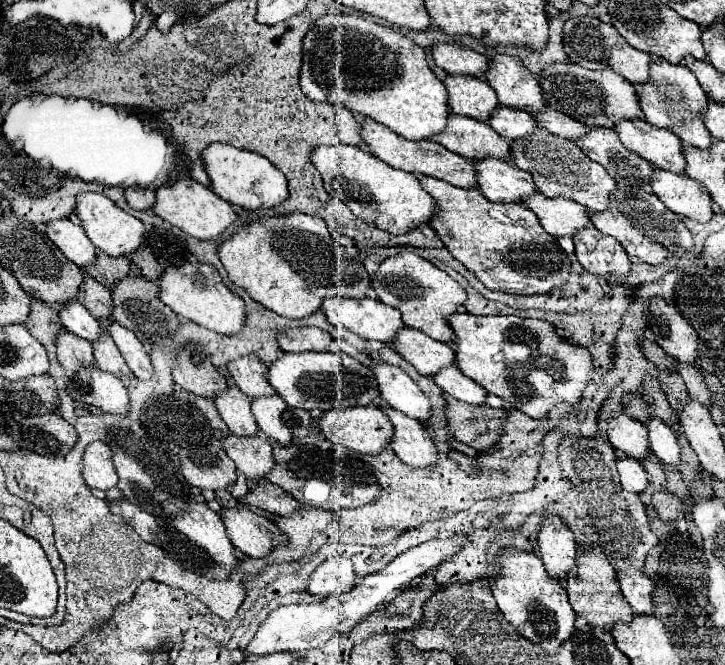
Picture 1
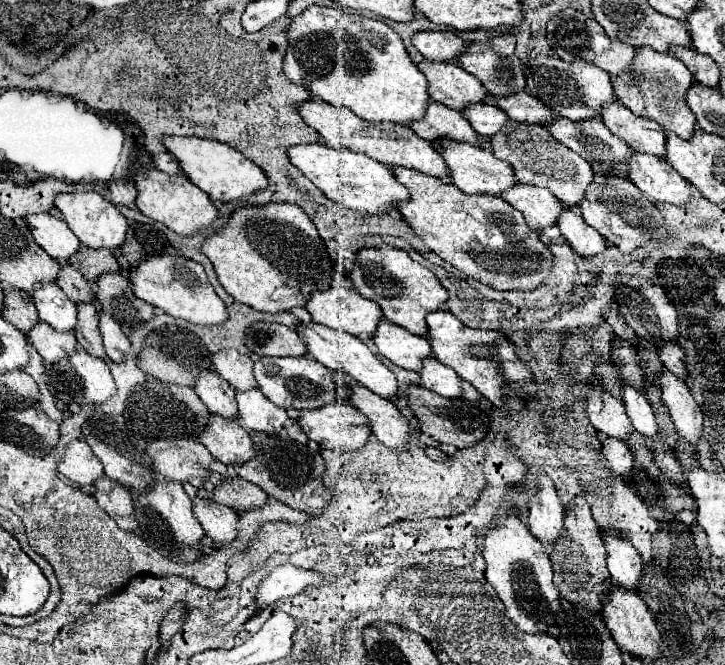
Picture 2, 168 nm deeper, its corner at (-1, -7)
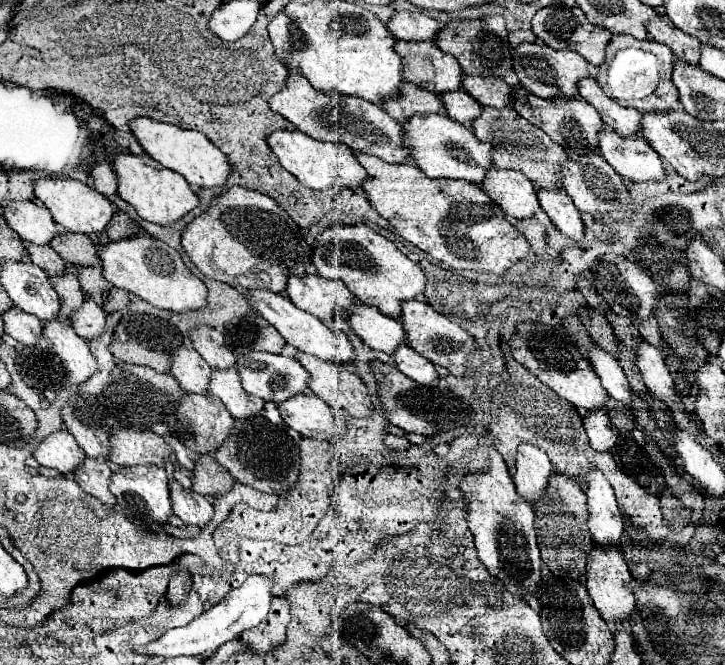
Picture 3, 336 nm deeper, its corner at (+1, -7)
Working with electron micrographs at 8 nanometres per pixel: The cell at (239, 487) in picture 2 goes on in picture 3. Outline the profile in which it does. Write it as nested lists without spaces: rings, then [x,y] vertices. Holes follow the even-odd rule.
[[[200,455],[200,463],[194,469],[194,491],[204,495],[204,497],[218,497],[228,493],[236,479],[226,473],[226,469],[222,469],[210,455]]]

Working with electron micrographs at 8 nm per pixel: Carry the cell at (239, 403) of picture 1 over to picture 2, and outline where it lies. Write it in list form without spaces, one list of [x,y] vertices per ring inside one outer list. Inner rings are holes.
[[[202,369],[196,377],[194,391],[212,413],[220,413],[222,417],[236,419],[234,389],[218,373]]]

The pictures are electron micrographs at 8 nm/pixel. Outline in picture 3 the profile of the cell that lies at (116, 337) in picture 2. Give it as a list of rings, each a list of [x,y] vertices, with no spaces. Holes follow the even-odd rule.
[[[86,299],[84,305],[74,313],[72,327],[82,339],[92,341],[94,337],[100,337],[104,333],[104,329],[106,329],[106,313],[92,299]]]

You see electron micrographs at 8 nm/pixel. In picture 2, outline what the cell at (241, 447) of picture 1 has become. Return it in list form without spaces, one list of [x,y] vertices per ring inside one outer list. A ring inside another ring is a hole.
[[[210,413],[210,421],[198,435],[198,441],[224,465],[244,463],[254,453],[248,431],[236,419],[224,419],[216,413]]]

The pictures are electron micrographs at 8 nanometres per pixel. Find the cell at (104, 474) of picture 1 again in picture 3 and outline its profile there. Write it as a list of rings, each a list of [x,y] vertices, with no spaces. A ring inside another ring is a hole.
[[[58,431],[38,445],[34,459],[44,467],[58,469],[62,475],[72,475],[72,469],[86,459],[86,453],[82,453],[80,445],[68,431]]]

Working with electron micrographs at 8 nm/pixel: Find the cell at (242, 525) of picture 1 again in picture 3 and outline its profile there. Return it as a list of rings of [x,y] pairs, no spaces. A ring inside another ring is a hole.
[[[176,481],[170,483],[170,499],[174,515],[178,515],[186,525],[202,527],[214,517],[214,505],[206,497],[194,493],[192,489],[184,489]]]

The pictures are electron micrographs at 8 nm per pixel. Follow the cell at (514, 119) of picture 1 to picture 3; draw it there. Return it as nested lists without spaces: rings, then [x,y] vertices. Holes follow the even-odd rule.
[[[462,89],[444,93],[444,95],[440,95],[440,99],[448,111],[448,117],[466,127],[472,127],[474,117],[478,117],[478,113],[482,113],[482,105],[478,105],[478,101],[474,101],[474,97],[470,97]]]

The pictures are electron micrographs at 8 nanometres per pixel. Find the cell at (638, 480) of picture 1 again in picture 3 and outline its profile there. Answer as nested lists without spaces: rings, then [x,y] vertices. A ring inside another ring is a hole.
[[[604,411],[588,413],[584,417],[584,427],[586,427],[586,433],[588,433],[592,449],[606,453],[606,449],[614,449],[616,447],[618,433],[616,433],[616,429],[612,429],[610,417]]]

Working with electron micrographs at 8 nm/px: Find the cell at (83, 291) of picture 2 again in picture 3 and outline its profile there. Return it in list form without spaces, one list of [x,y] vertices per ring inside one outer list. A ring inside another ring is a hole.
[[[24,243],[26,251],[30,253],[32,263],[36,263],[40,269],[44,269],[50,277],[58,277],[58,273],[66,271],[66,265],[62,261],[62,257],[50,247],[50,245],[32,245],[32,243]]]

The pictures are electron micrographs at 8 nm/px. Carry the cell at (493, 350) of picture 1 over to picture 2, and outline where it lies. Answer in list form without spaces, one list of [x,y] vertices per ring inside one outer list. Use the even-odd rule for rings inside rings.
[[[434,311],[426,315],[428,325],[428,341],[432,345],[432,355],[444,363],[446,367],[454,369],[464,381],[474,385],[486,399],[494,405],[502,405],[502,385],[524,385],[532,383],[528,367],[516,357],[516,347],[502,335],[482,329],[470,329],[462,325],[452,313],[448,311]]]

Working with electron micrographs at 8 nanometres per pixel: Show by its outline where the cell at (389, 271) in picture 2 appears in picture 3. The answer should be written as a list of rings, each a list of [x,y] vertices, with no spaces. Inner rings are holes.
[[[332,225],[328,231],[316,237],[316,249],[312,257],[312,263],[322,277],[344,283],[360,299],[360,303],[376,307],[382,315],[398,321],[402,321],[402,303],[420,297],[426,287],[422,269],[402,251],[398,251],[390,239],[366,225]]]

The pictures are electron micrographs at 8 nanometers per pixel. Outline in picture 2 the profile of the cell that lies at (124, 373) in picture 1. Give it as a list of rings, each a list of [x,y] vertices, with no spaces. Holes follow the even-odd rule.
[[[76,303],[76,311],[78,311],[78,323],[74,327],[74,337],[76,341],[88,349],[92,355],[102,357],[106,361],[110,361],[104,353],[104,345],[100,341],[100,331],[96,325],[96,309],[90,303]]]

